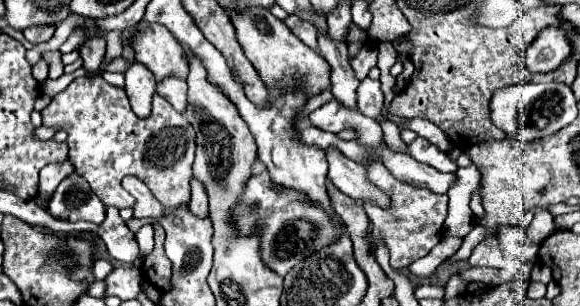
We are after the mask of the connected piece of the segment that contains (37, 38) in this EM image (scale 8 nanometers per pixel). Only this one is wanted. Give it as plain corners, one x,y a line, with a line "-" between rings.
53,24
53,28
27,28
27,30
23,30
23,36
25,36
29,42
39,44
39,42
49,40
49,38
53,36
55,28
57,28
57,24

